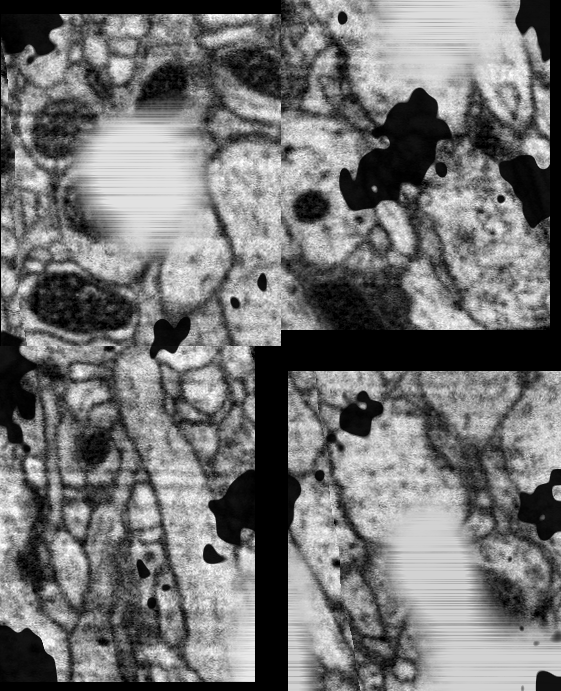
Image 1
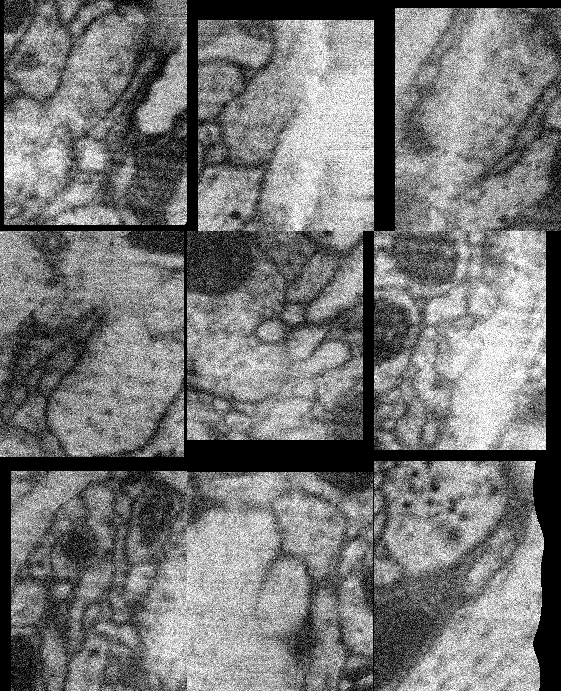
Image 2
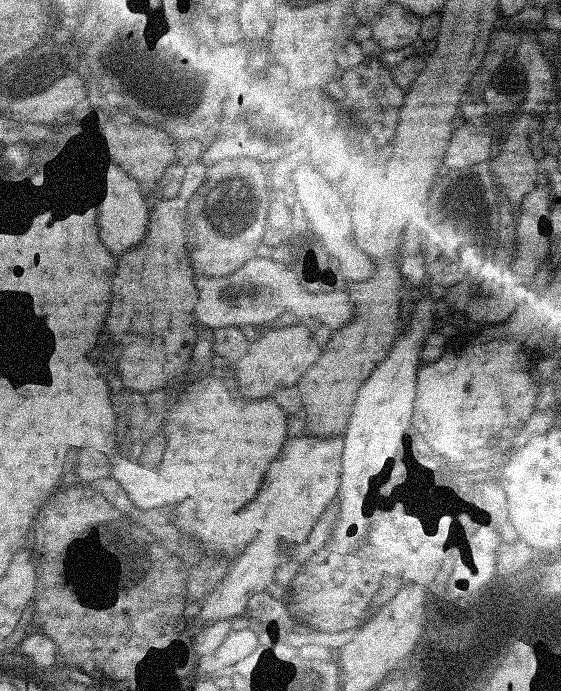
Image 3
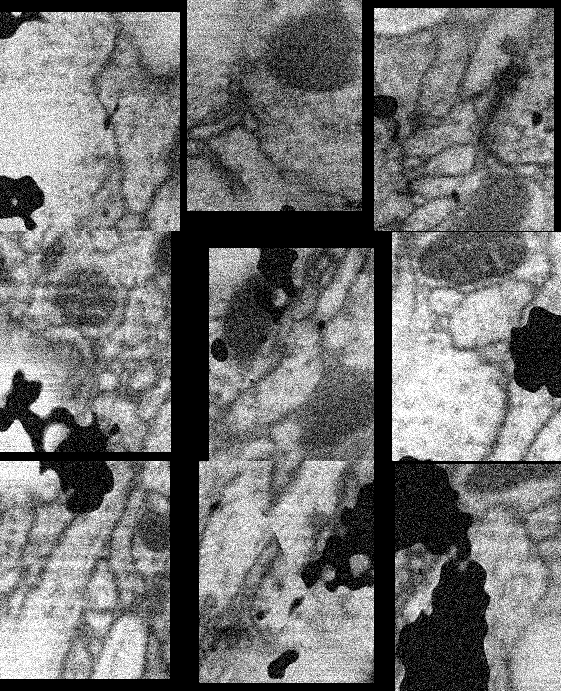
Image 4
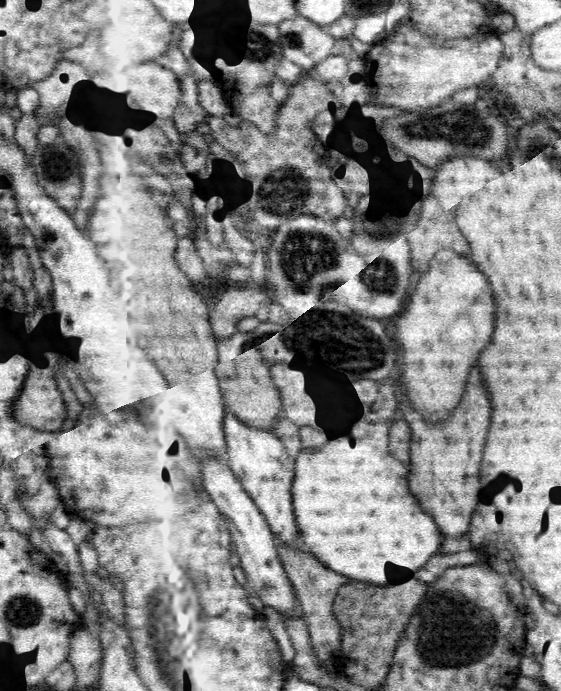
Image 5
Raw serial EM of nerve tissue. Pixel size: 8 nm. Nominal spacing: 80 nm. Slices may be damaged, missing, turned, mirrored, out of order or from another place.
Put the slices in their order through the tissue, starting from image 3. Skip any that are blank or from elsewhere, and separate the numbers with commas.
3, 2, 1, 4, 5

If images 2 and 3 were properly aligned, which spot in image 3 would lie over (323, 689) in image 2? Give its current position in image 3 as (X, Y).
(180, 314)

